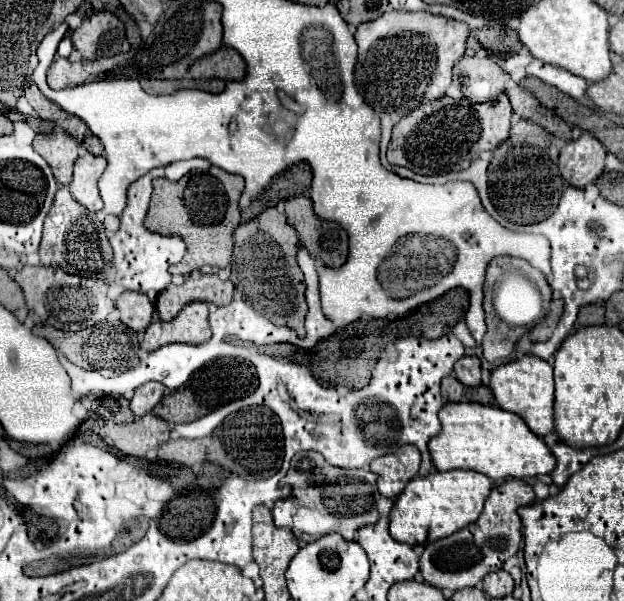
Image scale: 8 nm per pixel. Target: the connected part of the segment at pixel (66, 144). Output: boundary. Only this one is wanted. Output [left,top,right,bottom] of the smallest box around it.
[34,130,80,186]

